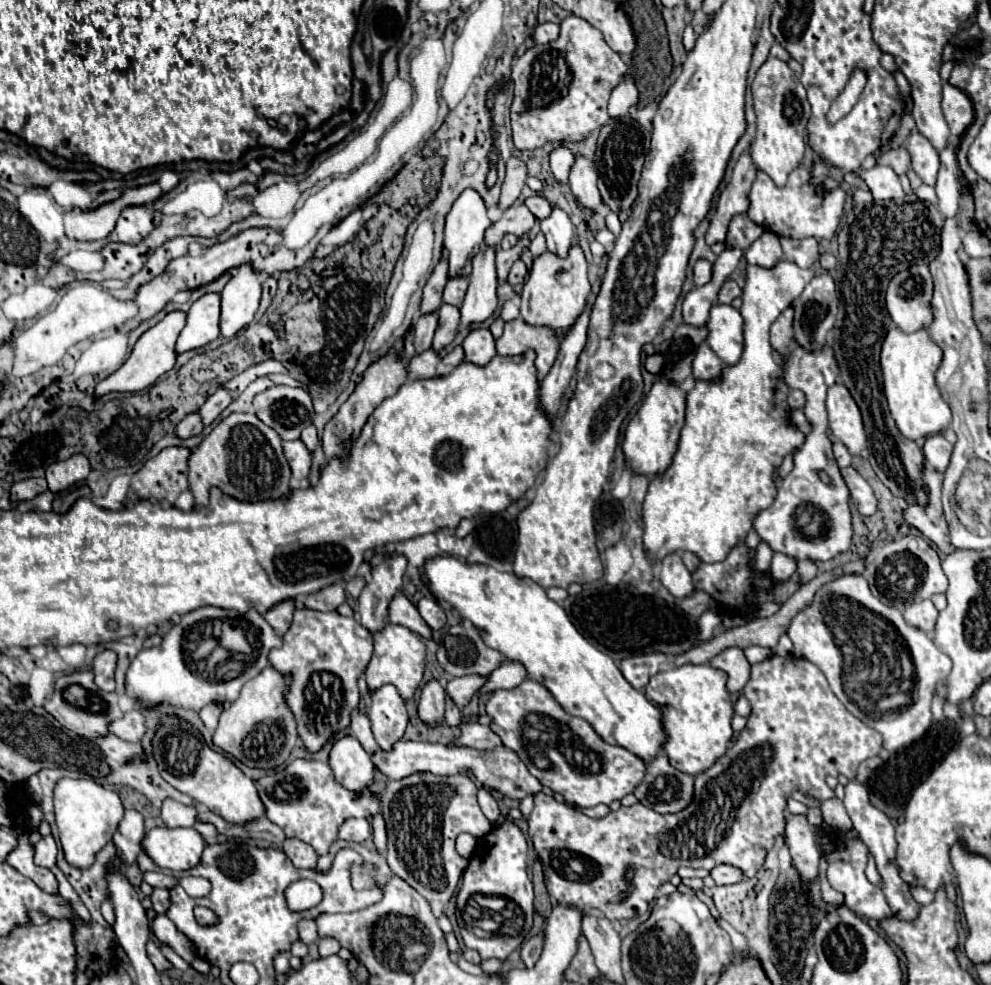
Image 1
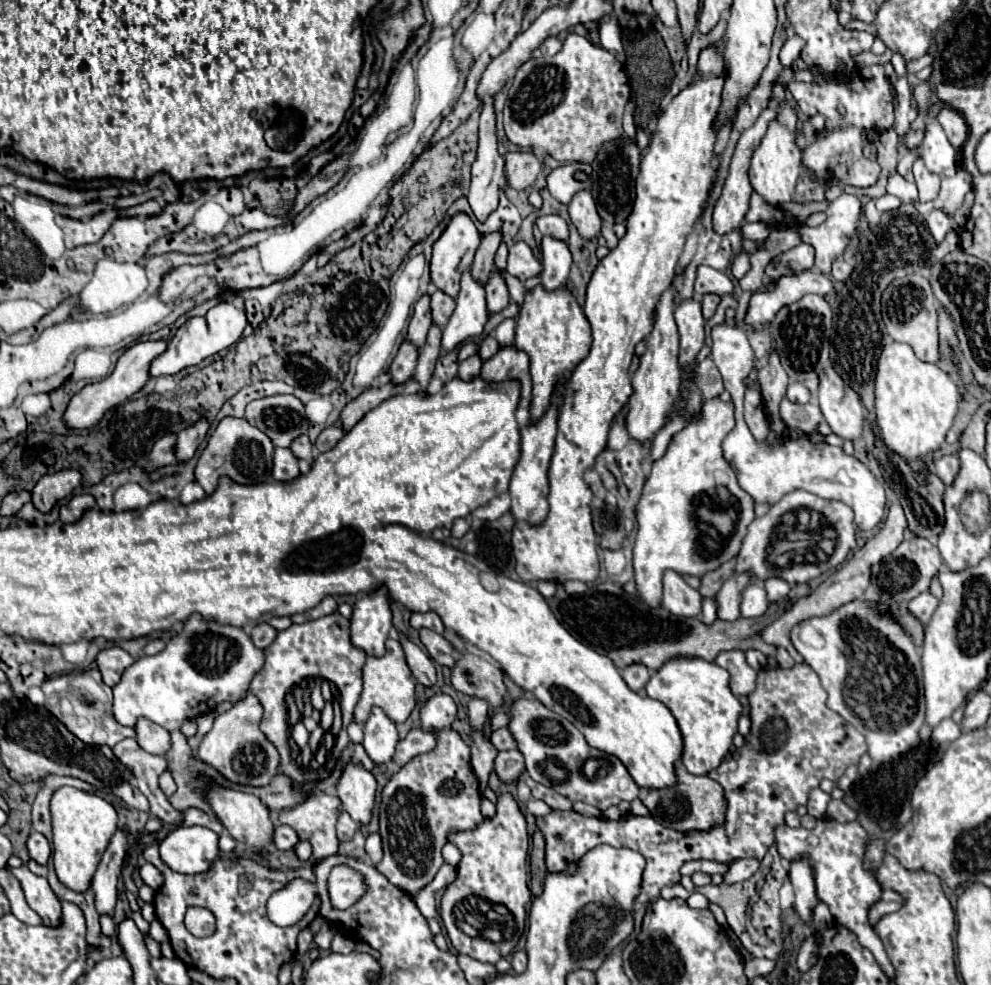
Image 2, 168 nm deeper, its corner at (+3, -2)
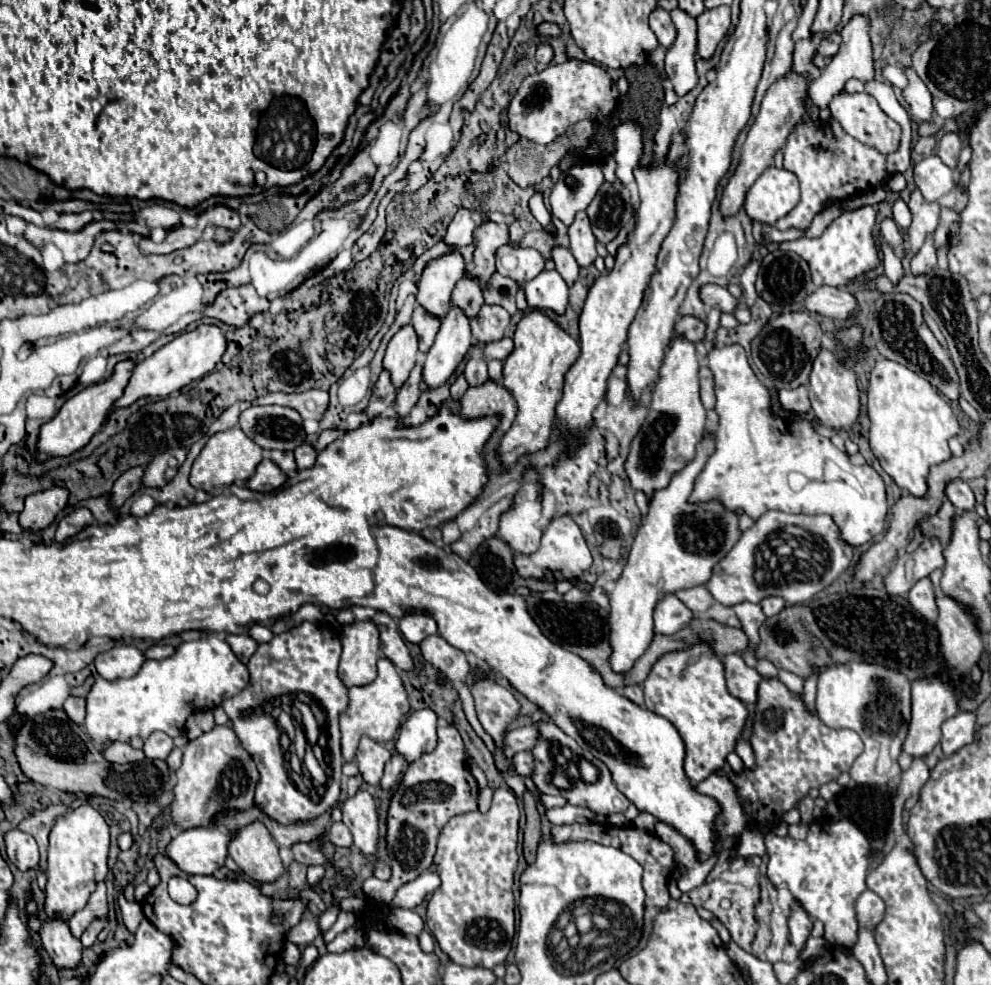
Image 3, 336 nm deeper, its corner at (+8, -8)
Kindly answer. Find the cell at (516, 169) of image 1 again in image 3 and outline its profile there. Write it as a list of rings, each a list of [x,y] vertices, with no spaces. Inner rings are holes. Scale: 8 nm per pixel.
[[[591,122],[575,124],[565,136],[553,140],[549,146],[519,140],[505,154],[509,178],[521,188],[537,186],[545,176],[549,176],[549,170],[561,162],[567,150],[575,146],[585,146],[585,140],[589,138],[591,130]]]

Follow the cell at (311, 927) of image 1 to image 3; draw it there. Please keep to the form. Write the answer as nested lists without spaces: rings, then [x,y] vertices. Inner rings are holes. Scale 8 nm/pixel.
[[[289,940],[285,942],[283,960],[285,960],[285,964],[293,964],[293,966],[297,966],[297,964],[301,962],[301,952],[299,952],[297,944],[293,944],[293,942],[289,942]]]

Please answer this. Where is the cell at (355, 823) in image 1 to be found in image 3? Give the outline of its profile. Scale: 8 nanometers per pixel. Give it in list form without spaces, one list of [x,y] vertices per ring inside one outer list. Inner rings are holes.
[[[333,822],[333,824],[331,824],[329,840],[331,840],[335,846],[345,846],[345,848],[353,844],[351,832],[349,832],[349,828],[347,828],[343,822]]]

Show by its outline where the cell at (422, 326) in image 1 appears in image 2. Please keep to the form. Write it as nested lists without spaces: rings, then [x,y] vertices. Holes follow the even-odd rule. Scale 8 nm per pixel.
[[[402,342],[398,354],[390,364],[390,382],[404,384],[414,376],[414,366],[418,360],[418,348],[412,342]]]

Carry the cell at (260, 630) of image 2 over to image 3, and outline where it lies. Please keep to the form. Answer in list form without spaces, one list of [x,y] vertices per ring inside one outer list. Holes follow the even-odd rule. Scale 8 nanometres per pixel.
[[[229,634],[225,640],[227,640],[227,644],[233,648],[233,652],[237,654],[237,658],[243,664],[249,662],[249,658],[255,654],[255,650],[259,646],[249,634]]]

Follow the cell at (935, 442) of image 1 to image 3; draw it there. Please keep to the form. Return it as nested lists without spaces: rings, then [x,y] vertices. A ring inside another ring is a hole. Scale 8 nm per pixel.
[[[953,478],[947,482],[945,486],[945,494],[947,498],[951,500],[951,504],[959,510],[967,510],[971,512],[975,508],[975,496],[973,496],[973,490],[969,488],[969,484],[961,478]]]

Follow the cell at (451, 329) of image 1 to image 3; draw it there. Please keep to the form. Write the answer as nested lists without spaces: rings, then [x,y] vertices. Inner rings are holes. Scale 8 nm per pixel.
[[[417,364],[413,368],[413,372],[409,374],[409,378],[405,380],[405,384],[397,392],[397,414],[399,414],[399,418],[407,416],[411,412],[411,408],[417,404],[421,382],[423,382],[423,366]]]

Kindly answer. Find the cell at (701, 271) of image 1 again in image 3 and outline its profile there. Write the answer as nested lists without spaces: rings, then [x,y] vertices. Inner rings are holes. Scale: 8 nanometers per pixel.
[[[705,284],[705,286],[701,286],[699,296],[701,296],[703,304],[707,304],[711,308],[717,308],[721,312],[733,312],[737,308],[737,300],[729,294],[727,288],[723,288],[719,284]]]

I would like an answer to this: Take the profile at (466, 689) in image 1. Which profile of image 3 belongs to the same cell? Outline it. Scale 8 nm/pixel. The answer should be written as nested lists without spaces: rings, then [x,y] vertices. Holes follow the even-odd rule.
[[[431,708],[413,712],[401,726],[397,738],[397,752],[405,756],[407,762],[417,760],[417,756],[431,752],[437,744],[437,714]]]

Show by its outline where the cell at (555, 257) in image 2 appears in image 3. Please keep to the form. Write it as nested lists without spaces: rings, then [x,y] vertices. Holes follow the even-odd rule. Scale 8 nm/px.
[[[545,270],[537,278],[523,284],[529,308],[553,310],[557,314],[567,308],[567,284],[557,270]]]

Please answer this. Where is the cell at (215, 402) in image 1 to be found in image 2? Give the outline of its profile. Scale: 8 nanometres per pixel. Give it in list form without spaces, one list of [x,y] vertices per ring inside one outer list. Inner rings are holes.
[[[202,418],[198,424],[194,424],[190,428],[184,428],[182,432],[178,432],[176,446],[174,446],[174,452],[176,452],[176,460],[178,462],[186,462],[186,460],[190,460],[194,456],[198,444],[206,436],[206,430],[208,430],[208,422]]]

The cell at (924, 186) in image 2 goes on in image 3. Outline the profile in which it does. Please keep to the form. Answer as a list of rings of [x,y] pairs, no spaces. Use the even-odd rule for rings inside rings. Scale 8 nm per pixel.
[[[917,188],[911,192],[909,208],[913,214],[913,222],[907,230],[907,238],[909,238],[911,252],[917,252],[917,248],[921,248],[921,244],[925,242],[925,236],[935,230],[941,208],[939,202],[927,202]]]

